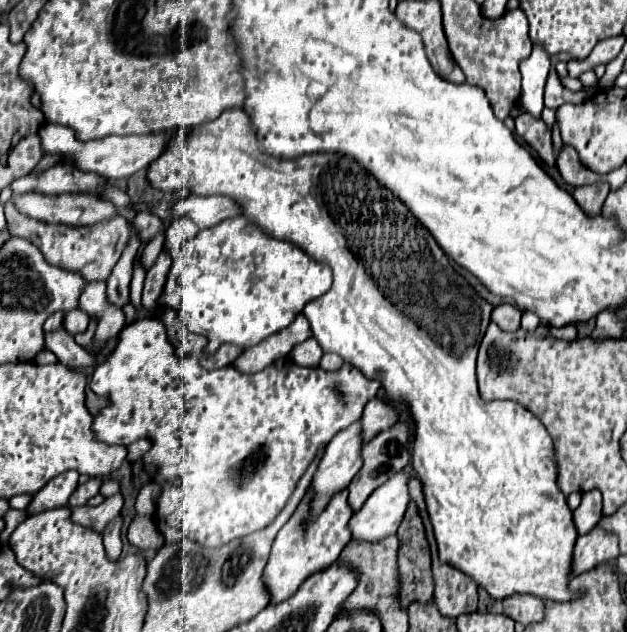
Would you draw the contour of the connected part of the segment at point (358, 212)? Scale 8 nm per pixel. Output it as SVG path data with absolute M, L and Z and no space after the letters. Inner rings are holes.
M235 108L235 110L225 110L217 120L205 122L201 126L193 128L193 134L185 136L181 130L175 132L173 142L169 142L169 150L157 158L157 162L151 164L149 182L161 190L163 194L173 194L181 188L187 188L191 194L219 194L219 196L229 196L233 198L243 210L249 220L253 220L257 226L261 226L267 234L279 240L289 240L295 242L299 248L303 248L311 258L317 262L325 262L333 270L333 290L323 294L321 298L309 302L303 310L305 318L311 322L311 330L315 340L321 344L323 352L335 352L339 354L347 364L359 368L367 378L381 380L383 388L387 390L387 396L391 400L403 400L409 404L413 420L415 420L415 442L413 442L413 470L417 472L417 478L423 482L423 492L425 492L425 502L427 510L431 516L433 532L437 538L439 546L439 558L441 562L447 562L451 566L457 566L463 574L473 578L479 586L483 586L491 598L503 600L513 594L533 594L543 600L557 600L557 602L567 602L575 600L581 594L569 590L569 580L571 580L571 562L573 562L573 546L577 540L577 528L573 524L573 512L567 506L565 494L561 494L557 486L557 464L555 464L555 446L553 438L545 430L545 426L521 404L511 402L511 400L493 400L493 402L483 402L477 390L476 360L477 360L477 340L483 338L491 310L493 306L483 300L471 286L469 282L459 276L453 266L449 264L449 258L441 250L441 246L435 242L435 238L429 234L429 230L413 216L413 212L385 186L381 186L369 172L363 170L363 166L353 160L351 156L341 156L341 154L331 154L331 152L315 152L307 154L295 160L277 160L275 156L265 154L259 148L257 134L251 126L249 116Z

